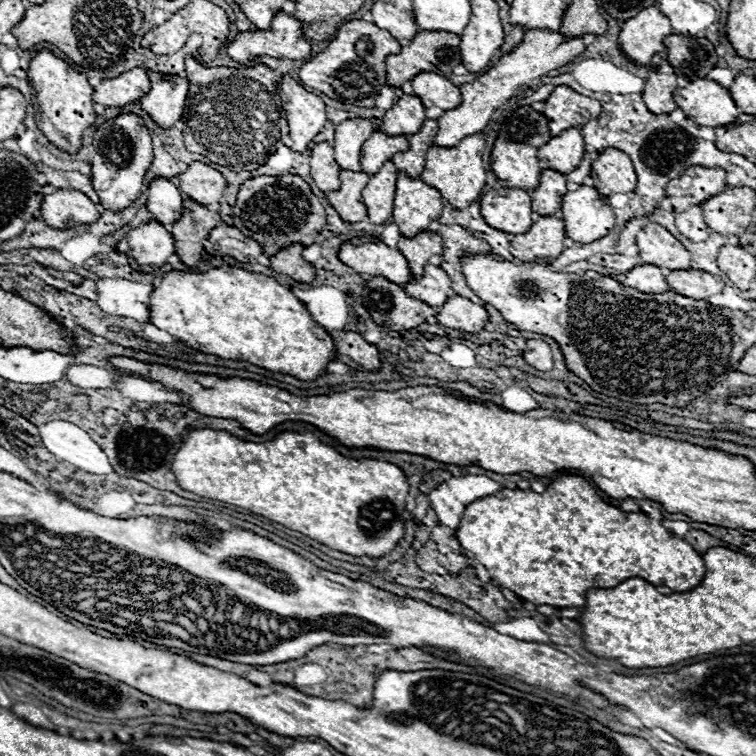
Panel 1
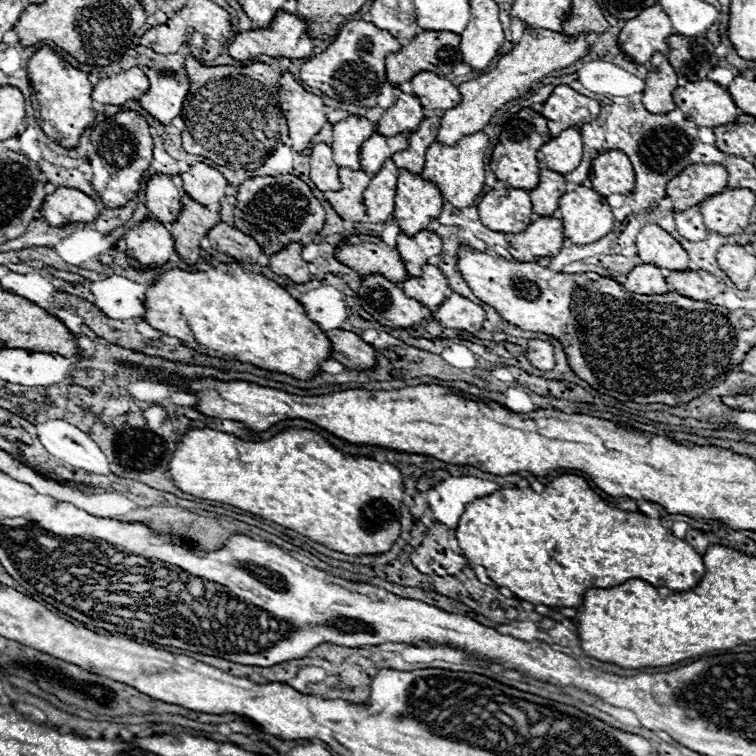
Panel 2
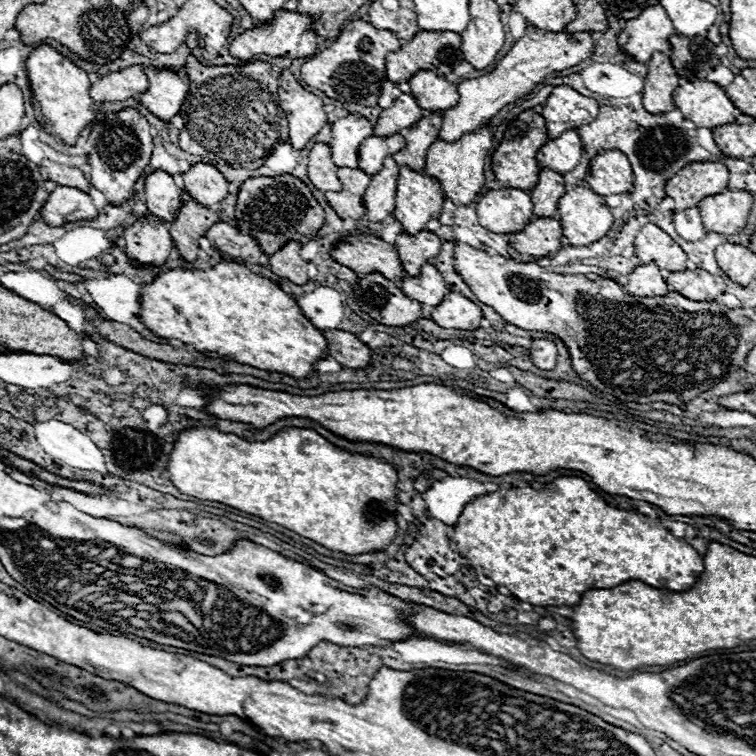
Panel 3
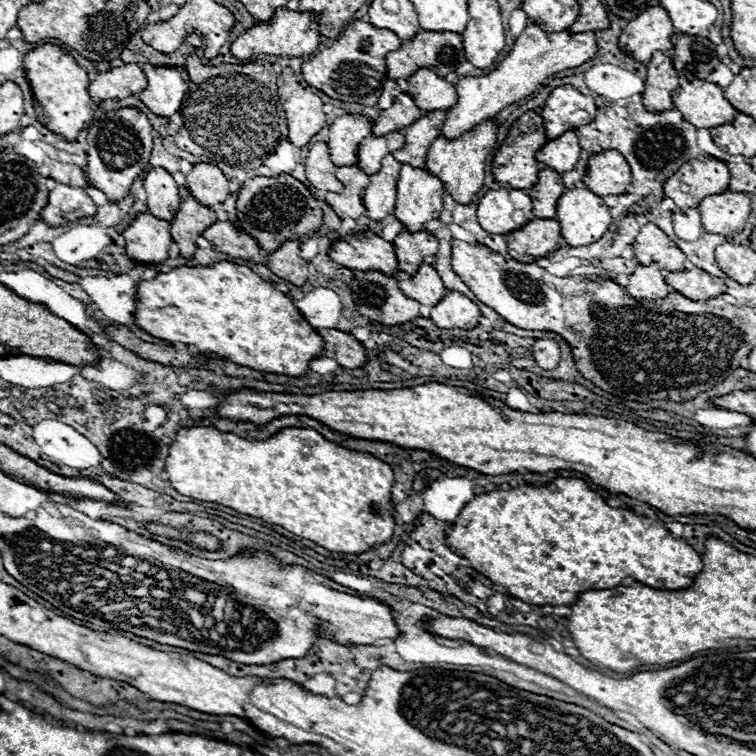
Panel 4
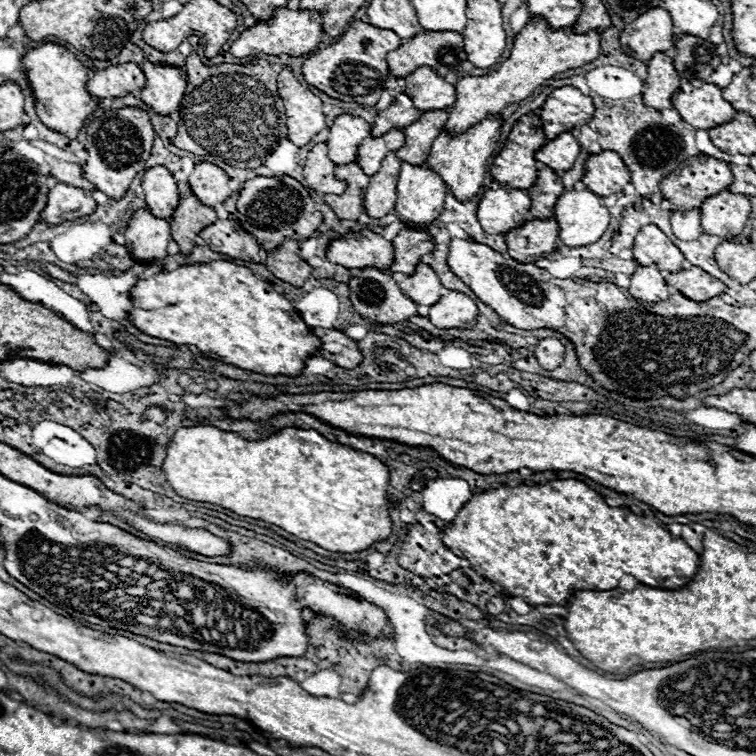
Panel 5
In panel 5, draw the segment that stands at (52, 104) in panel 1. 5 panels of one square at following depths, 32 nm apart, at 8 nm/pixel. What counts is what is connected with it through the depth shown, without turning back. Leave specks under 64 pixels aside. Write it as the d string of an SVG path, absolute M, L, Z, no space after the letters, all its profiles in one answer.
M48 42L40 48L34 48L24 54L22 58L28 82L32 86L36 104L42 108L38 110L38 116L48 128L62 132L68 138L76 138L80 128L84 126L86 118L96 110L96 102L84 88L88 82L84 66L76 60L72 52L68 52L64 46L58 46L54 42Z

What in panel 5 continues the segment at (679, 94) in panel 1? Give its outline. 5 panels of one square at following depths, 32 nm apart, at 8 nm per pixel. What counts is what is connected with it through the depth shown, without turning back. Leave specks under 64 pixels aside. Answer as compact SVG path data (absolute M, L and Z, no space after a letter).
M682 80L682 86L674 92L672 96L672 106L674 110L682 116L684 122L694 126L696 130L708 130L716 128L716 124L724 124L724 120L732 120L736 110L722 98L722 90L714 84L708 84L704 80Z

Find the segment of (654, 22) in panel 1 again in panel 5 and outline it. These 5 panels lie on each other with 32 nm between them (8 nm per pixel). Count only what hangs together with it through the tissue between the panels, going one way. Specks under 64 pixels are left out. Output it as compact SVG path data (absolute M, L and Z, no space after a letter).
M652 8L640 14L620 34L620 44L628 56L648 62L656 52L674 48L674 22L668 10Z

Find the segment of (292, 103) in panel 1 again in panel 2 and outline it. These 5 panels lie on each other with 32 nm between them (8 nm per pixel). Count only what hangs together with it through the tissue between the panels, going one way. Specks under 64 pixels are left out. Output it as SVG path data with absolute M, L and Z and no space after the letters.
M290 72L280 76L280 104L288 120L292 148L302 152L308 142L328 122L324 102L316 94L306 92Z

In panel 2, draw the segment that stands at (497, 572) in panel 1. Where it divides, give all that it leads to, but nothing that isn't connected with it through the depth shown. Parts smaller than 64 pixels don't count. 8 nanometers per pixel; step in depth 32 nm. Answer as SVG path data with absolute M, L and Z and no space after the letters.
M560 476L546 484L544 492L534 492L532 488L500 488L482 496L468 504L454 530L454 538L472 566L484 566L496 586L510 588L514 596L534 606L576 608L582 604L586 590L614 588L630 578L640 578L656 588L682 592L690 590L706 570L702 556L688 542L664 528L660 520L608 506L580 476Z

